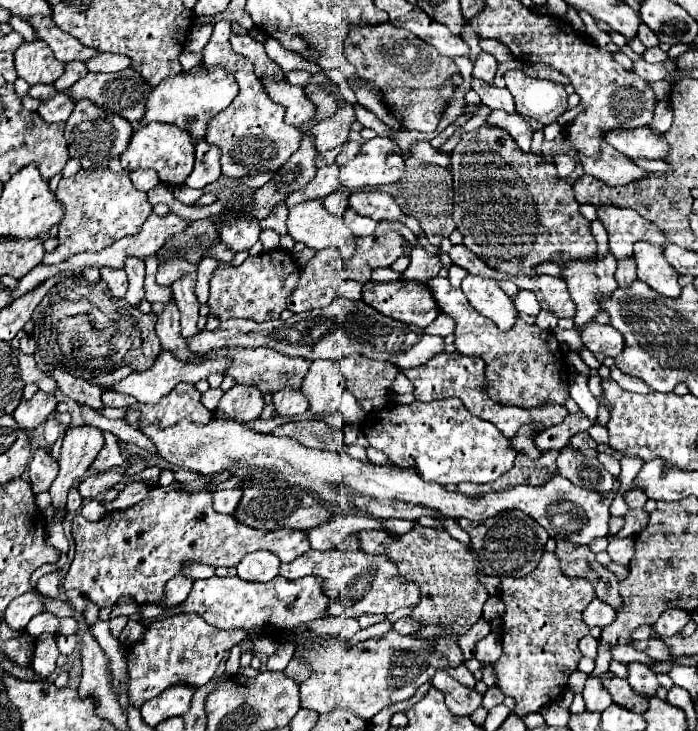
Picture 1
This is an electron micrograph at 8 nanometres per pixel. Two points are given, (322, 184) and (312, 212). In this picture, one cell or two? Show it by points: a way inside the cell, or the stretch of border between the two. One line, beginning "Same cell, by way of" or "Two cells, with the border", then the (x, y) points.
Two cells, with the border (289, 209), (292, 208), (292, 206), (297, 206), (298, 204), (301, 204), (302, 202), (322, 199)

